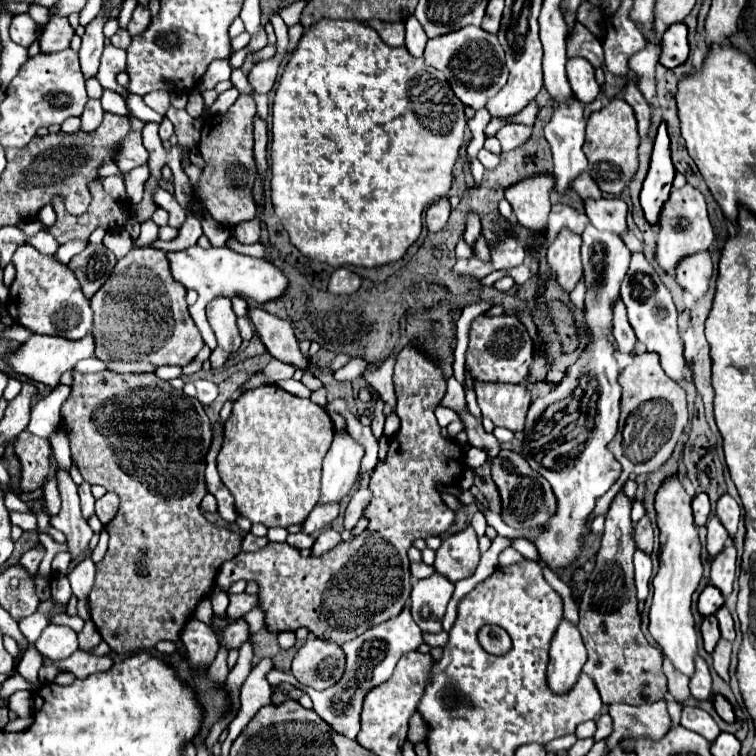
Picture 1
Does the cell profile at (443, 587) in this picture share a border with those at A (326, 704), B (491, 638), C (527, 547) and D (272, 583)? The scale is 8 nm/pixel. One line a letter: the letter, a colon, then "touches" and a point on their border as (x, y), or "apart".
A: touches (413, 619)
B: apart
C: apart
D: touches (410, 593)

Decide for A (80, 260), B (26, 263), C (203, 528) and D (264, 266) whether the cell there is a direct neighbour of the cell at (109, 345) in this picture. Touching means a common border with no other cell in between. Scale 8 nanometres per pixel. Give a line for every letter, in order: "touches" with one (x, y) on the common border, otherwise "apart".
A: touches (105, 281)
B: touches (92, 316)
C: touches (130, 373)
D: touches (171, 273)

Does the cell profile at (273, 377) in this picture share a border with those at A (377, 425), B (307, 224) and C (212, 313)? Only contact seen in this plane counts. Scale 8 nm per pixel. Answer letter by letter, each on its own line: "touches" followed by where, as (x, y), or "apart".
A: apart
B: apart
C: apart

